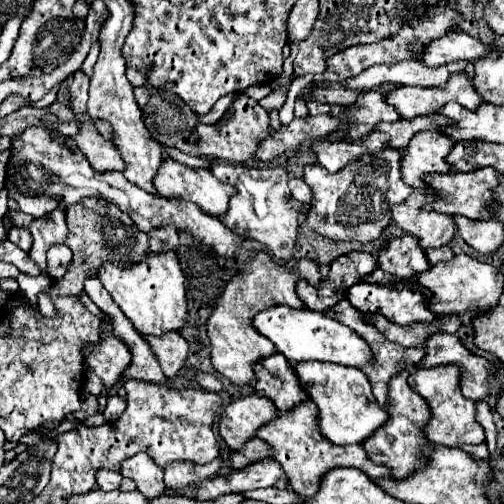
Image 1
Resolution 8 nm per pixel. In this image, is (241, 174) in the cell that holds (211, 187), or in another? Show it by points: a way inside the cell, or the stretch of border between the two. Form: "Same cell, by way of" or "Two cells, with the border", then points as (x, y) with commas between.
Two cells, with the border (209, 170), (220, 181), (232, 185), (236, 189), (236, 194), (232, 195), (226, 214), (218, 217)

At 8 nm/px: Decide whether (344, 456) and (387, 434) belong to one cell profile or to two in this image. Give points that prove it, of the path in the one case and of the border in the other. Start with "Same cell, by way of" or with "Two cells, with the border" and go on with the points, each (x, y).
Two cells, with the border (361, 444), (364, 451), (368, 454), (370, 461), (373, 461), (376, 465), (388, 467), (391, 478)

